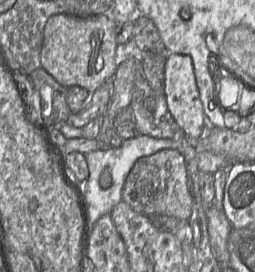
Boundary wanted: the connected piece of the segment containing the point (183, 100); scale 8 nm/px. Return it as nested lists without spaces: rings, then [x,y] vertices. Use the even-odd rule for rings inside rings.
[[[166,54],[164,94],[168,109],[184,135],[189,138],[203,136],[208,123],[189,55]]]

